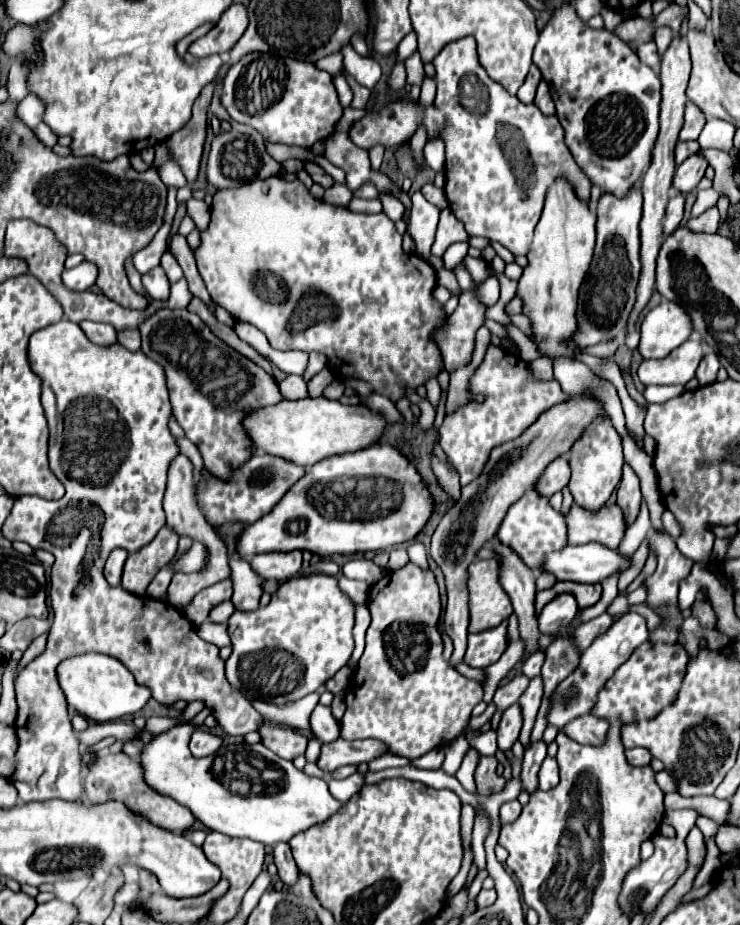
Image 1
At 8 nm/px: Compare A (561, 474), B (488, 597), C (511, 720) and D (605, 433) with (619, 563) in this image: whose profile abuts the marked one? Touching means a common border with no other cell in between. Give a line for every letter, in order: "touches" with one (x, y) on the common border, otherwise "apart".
A: apart
B: apart
C: apart
D: apart

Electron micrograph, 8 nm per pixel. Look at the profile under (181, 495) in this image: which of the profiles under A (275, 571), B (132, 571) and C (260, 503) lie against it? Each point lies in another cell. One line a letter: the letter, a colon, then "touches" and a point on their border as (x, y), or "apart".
A: apart
B: touches (172, 529)
C: touches (197, 504)

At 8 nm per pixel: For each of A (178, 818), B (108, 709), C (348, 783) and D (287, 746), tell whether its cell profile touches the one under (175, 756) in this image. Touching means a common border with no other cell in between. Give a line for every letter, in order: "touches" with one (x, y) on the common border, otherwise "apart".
A: touches (162, 793)
B: apart
C: touches (331, 793)
D: touches (275, 752)

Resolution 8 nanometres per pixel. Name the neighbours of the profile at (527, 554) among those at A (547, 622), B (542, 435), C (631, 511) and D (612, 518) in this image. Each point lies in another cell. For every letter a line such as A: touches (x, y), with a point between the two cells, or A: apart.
A: apart
B: touches (511, 505)
C: apart
D: touches (565, 527)

